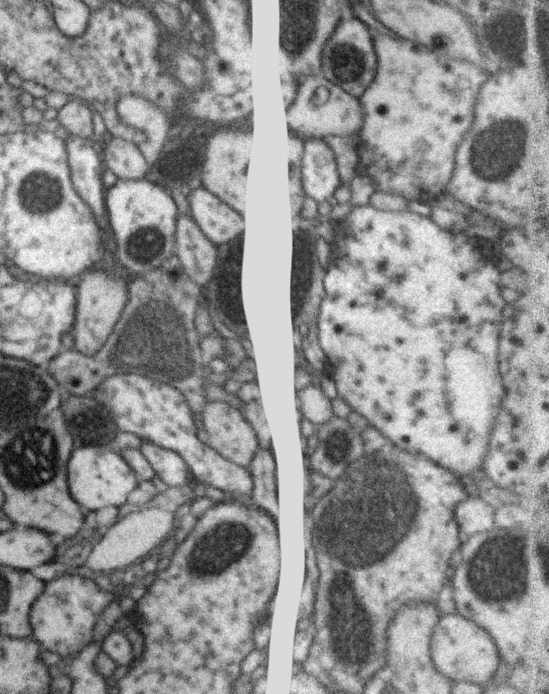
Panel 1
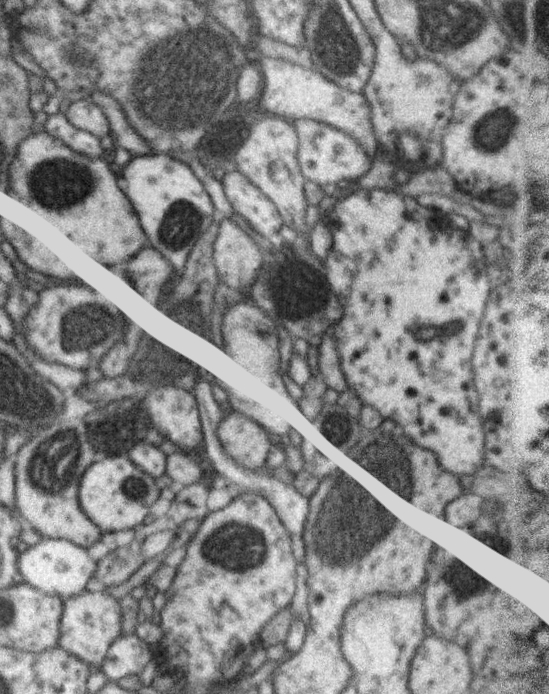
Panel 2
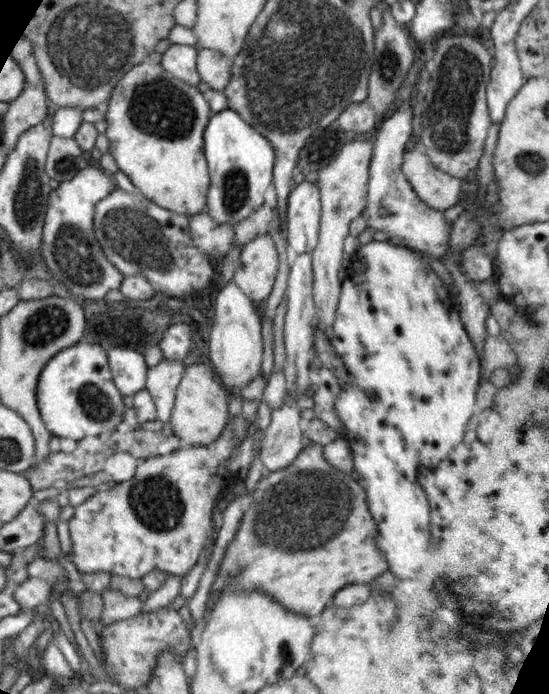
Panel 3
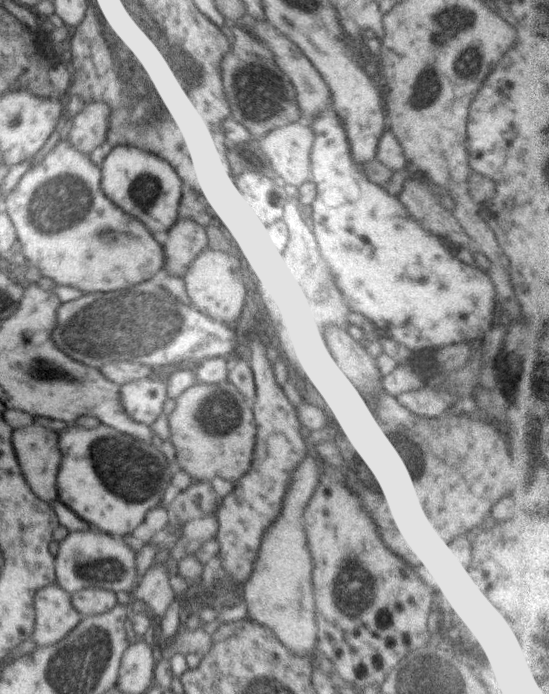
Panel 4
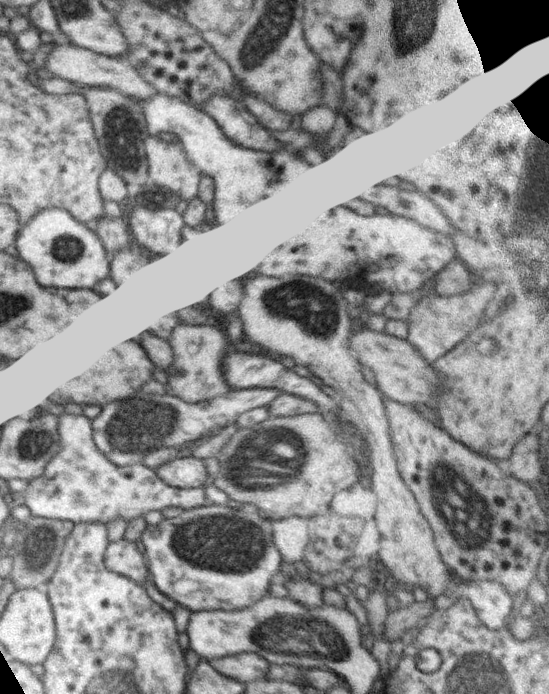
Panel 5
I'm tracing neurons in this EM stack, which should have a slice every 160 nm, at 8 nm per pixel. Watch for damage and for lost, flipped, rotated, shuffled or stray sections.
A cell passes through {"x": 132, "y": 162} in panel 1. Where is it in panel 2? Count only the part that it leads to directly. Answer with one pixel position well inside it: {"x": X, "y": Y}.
{"x": 126, "y": 136}

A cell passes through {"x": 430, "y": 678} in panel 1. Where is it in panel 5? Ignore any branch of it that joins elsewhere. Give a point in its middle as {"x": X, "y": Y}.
{"x": 484, "y": 523}

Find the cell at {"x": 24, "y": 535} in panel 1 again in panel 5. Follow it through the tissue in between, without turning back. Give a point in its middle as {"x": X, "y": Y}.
{"x": 282, "y": 631}

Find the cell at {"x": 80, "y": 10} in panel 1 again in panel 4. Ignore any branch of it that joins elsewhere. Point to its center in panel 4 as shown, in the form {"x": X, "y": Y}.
{"x": 70, "y": 2}

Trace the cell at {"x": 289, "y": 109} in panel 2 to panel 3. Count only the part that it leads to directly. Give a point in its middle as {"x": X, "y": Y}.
{"x": 437, "y": 190}

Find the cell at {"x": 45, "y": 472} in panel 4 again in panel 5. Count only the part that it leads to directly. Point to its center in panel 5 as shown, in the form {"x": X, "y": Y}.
{"x": 124, "y": 556}

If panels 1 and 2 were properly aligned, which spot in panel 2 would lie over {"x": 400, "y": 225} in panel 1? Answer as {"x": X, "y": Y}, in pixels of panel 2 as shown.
{"x": 399, "y": 214}

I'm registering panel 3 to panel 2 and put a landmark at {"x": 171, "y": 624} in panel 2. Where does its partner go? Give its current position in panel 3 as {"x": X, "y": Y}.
{"x": 66, "y": 533}

